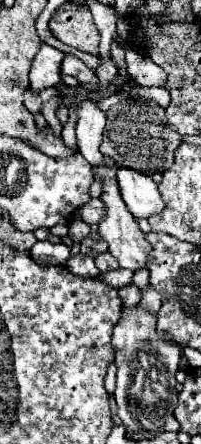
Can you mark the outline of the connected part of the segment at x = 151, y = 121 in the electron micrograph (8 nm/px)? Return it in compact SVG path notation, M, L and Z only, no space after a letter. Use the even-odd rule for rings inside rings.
M129 95L127 99L119 101L107 111L107 125L103 131L101 153L115 159L121 167L147 175L163 173L165 169L169 169L169 165L173 165L175 151L181 143L183 135L169 129L169 123L165 121L165 111L153 99Z

